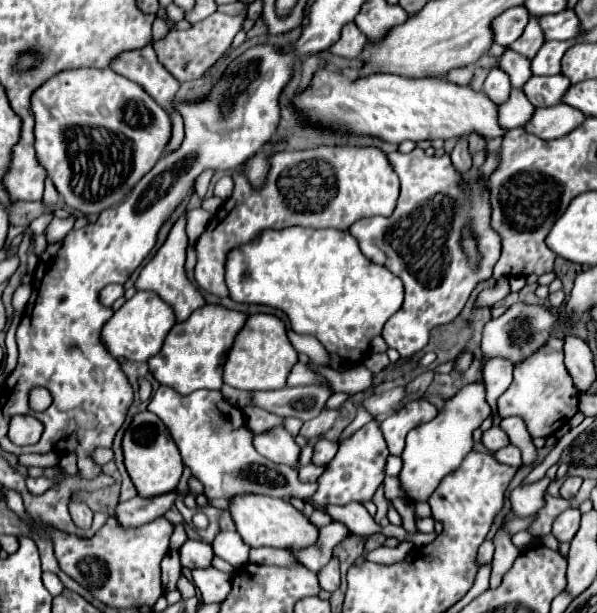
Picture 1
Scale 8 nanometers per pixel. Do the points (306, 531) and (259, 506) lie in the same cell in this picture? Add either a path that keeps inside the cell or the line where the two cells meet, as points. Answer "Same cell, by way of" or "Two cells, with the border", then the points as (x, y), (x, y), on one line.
Same cell, by way of (283, 522)

